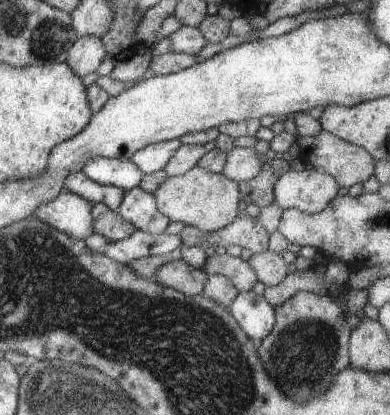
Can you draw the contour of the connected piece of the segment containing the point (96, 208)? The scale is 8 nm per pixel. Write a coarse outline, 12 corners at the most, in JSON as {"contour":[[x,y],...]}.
{"contour":[[92,204],[94,232],[110,241],[136,229],[117,211]]}

